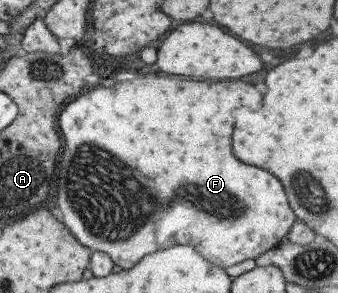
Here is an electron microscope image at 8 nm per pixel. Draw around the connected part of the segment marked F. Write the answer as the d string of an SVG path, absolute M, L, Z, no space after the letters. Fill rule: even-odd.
M157 73L149 77L147 75L135 77L133 81L113 83L111 87L101 87L101 89L95 87L95 89L89 89L87 93L77 94L62 107L56 117L58 133L63 139L63 149L61 149L61 161L59 161L59 171L57 171L55 201L63 215L61 217L63 225L71 231L71 235L75 235L75 239L79 239L83 247L107 253L111 261L121 269L133 267L145 253L165 249L171 245L179 245L179 243L195 247L195 251L199 251L203 259L207 259L213 265L223 265L223 267L237 265L245 259L255 261L260 255L277 247L280 244L279 241L286 237L296 217L287 205L287 197L283 193L281 183L271 173L261 171L257 167L249 167L231 155L231 149L229 149L229 137L231 137L231 127L233 127L231 111L237 107L259 109L261 95L249 83L243 83L243 81L195 81L195 79L183 79L181 76L157 75Z

